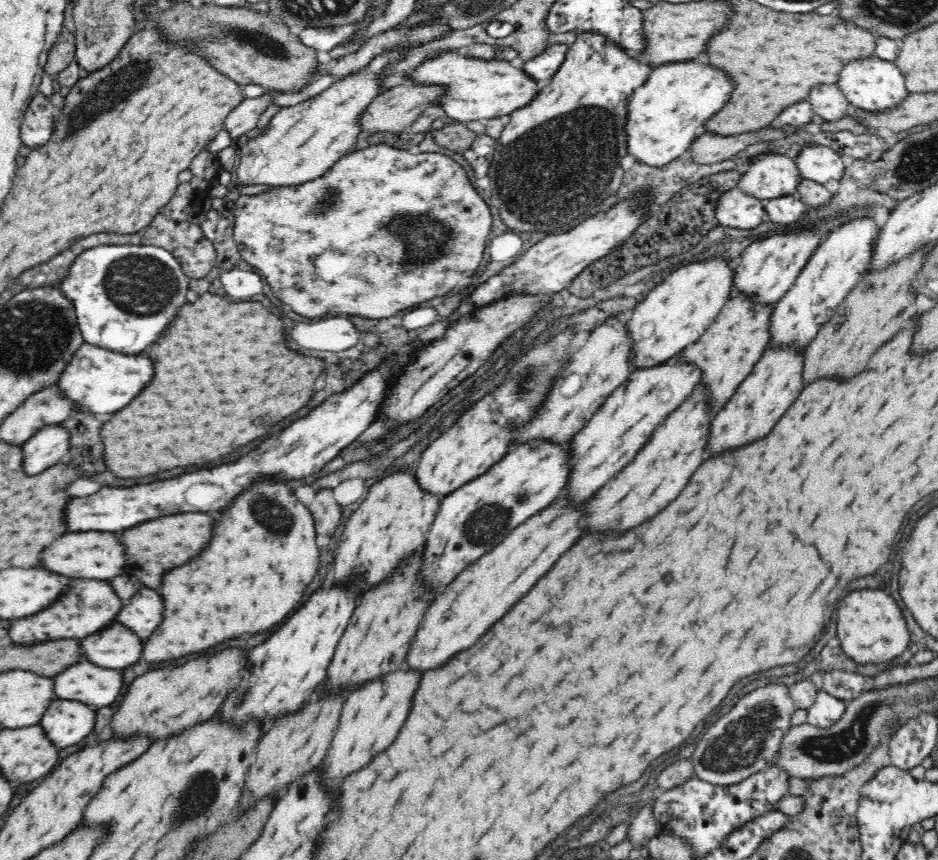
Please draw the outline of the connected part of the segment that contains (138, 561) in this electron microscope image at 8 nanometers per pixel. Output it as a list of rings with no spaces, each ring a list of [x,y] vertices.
[[[174,514],[174,518],[162,518],[156,522],[148,522],[136,530],[128,530],[120,534],[120,542],[126,546],[126,564],[132,568],[130,572],[140,578],[146,588],[158,590],[162,584],[162,574],[170,568],[186,564],[192,556],[206,548],[208,540],[212,538],[212,524],[214,518],[208,514]]]

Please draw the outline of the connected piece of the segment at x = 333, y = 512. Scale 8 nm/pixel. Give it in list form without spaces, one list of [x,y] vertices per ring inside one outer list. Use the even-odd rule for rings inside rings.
[[[322,489],[316,491],[313,501],[308,506],[312,510],[314,522],[316,522],[316,532],[320,536],[332,536],[334,530],[340,524],[340,506],[334,500],[333,489]]]

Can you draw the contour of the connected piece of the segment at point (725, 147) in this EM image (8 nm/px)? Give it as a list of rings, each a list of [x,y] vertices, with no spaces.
[[[768,128],[760,130],[760,132],[728,136],[728,138],[704,132],[703,135],[695,138],[688,152],[690,152],[692,162],[696,164],[712,164],[734,156],[737,152],[750,146],[750,144],[769,142],[772,145],[772,140],[784,140],[786,137],[787,135],[782,129],[768,130]]]

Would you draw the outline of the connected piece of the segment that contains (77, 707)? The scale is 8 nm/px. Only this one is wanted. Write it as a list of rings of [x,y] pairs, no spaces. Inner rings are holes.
[[[56,700],[42,716],[40,726],[56,748],[66,748],[82,742],[92,732],[94,720],[96,714],[86,704],[74,700]]]

